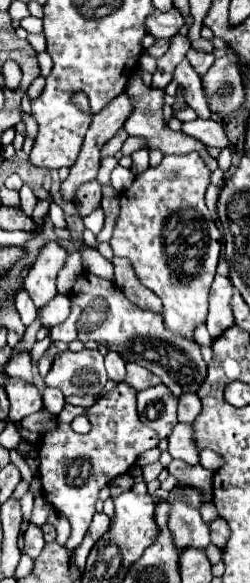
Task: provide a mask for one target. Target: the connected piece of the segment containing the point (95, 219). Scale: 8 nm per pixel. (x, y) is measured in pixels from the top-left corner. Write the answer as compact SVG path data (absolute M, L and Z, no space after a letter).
M97 208L91 216L87 216L87 218L83 220L83 224L85 224L85 228L91 230L93 234L99 234L101 228L103 228L103 210Z

